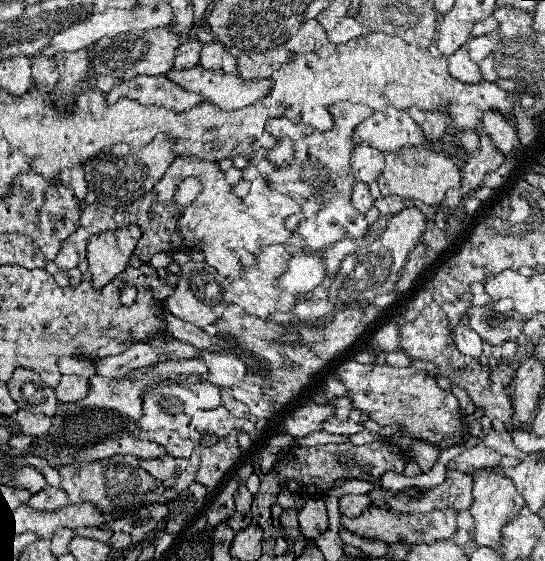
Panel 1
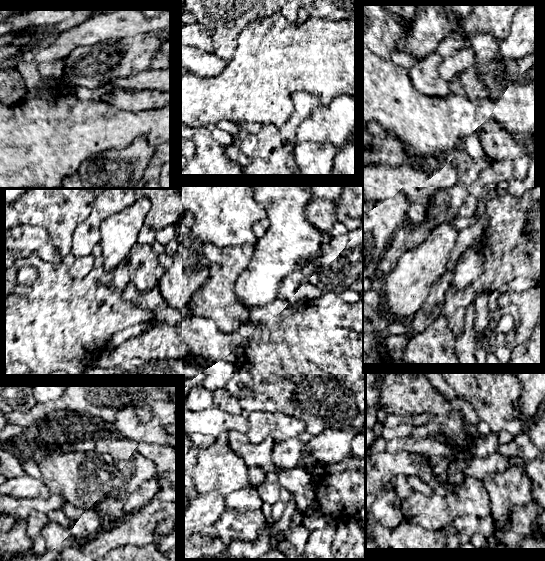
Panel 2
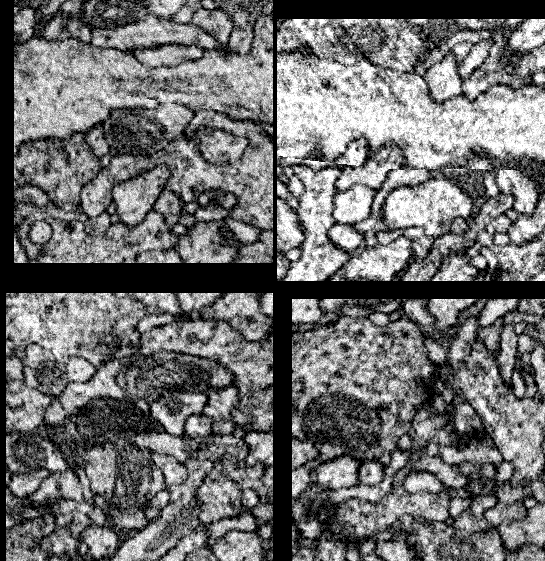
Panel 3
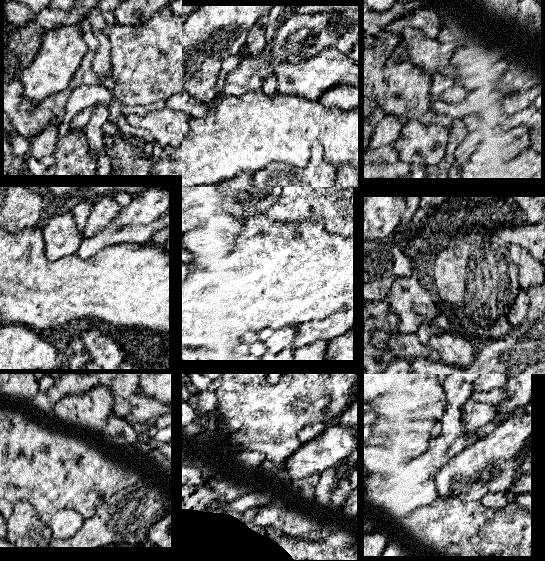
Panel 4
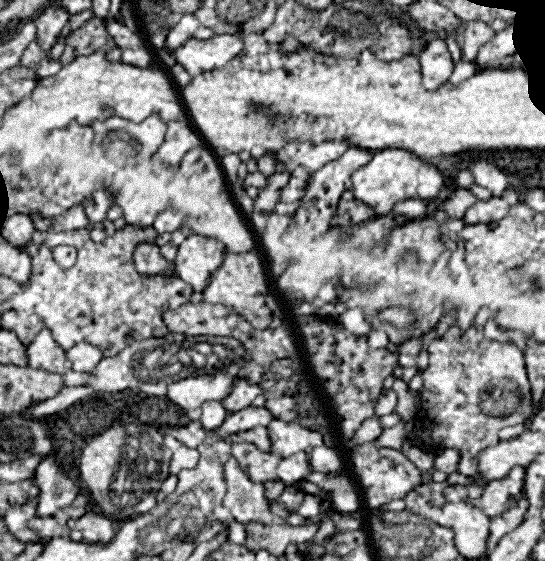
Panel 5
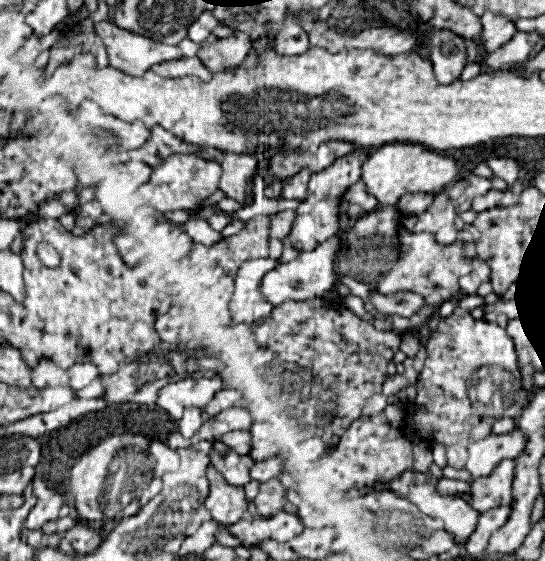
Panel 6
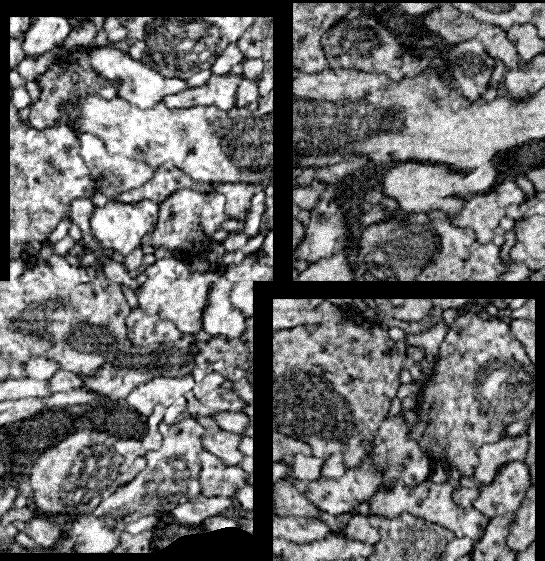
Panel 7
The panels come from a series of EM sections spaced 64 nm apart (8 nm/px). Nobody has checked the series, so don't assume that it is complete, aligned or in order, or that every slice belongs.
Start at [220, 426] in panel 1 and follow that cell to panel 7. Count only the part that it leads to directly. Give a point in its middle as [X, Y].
[234, 423]

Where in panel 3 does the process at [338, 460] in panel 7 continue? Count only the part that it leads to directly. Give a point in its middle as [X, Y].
[372, 472]

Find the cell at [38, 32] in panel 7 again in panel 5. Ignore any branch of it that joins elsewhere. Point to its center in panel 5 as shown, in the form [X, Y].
[51, 23]

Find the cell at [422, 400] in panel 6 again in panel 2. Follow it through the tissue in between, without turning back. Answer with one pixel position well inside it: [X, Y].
[490, 396]

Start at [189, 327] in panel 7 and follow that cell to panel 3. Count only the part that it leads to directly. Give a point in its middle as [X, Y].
[240, 307]

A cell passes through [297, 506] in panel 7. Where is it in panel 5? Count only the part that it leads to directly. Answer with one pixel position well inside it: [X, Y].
[293, 498]

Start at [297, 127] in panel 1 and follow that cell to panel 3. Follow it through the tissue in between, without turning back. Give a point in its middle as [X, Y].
[322, 257]

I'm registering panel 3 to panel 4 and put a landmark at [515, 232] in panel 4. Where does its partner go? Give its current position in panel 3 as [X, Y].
[161, 442]

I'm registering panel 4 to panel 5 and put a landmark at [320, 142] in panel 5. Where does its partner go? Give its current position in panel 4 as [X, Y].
[326, 317]

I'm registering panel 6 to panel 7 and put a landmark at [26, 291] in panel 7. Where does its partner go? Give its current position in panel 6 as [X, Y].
[59, 285]

